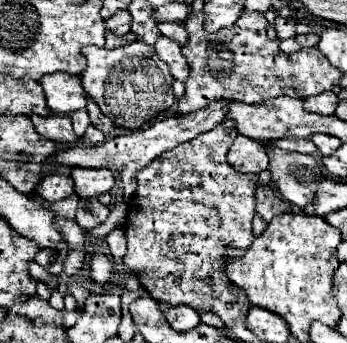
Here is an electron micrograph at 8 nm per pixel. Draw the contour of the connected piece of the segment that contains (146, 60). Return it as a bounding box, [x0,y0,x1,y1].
[82,40,176,130]

